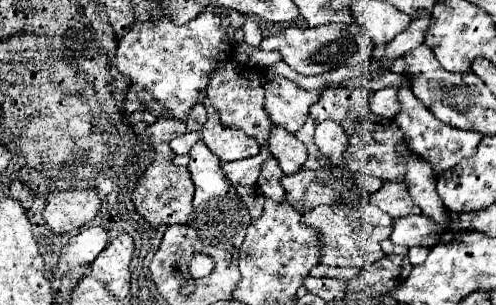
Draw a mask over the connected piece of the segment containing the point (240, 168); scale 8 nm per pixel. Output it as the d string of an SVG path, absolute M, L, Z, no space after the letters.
M261 150L261 154L251 156L247 160L237 160L237 162L227 162L223 164L225 176L231 182L231 186L255 186L259 178L261 164L267 160L267 150Z

